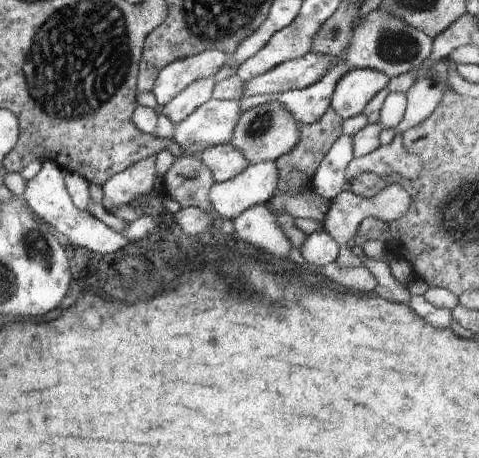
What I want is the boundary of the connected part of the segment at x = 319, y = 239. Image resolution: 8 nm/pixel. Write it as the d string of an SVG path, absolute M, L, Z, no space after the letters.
M322 231L307 236L300 253L308 265L321 268L333 264L339 258L340 250L335 240Z

